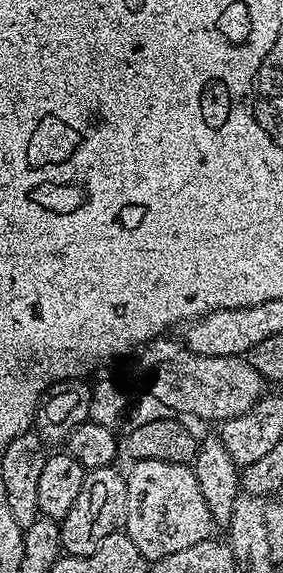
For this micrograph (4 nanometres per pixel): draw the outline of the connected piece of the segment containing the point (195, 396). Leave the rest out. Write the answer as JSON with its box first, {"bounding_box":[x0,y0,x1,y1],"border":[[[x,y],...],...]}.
{"bounding_box":[136,339,264,423],"border":[[[155,339],[146,342],[145,345],[141,346],[137,350],[136,358],[138,357],[138,373],[142,376],[145,392],[151,393],[156,399],[160,399],[160,403],[164,403],[164,407],[168,407],[171,414],[182,415],[180,413],[187,413],[190,417],[199,417],[202,421],[215,421],[215,423],[221,423],[232,419],[236,415],[244,415],[252,408],[258,400],[264,396],[264,378],[262,374],[256,371],[256,367],[250,365],[249,360],[245,356],[240,357],[225,357],[224,355],[196,355],[196,351],[186,348],[185,344],[181,340],[178,341],[166,341],[170,339]]]}

